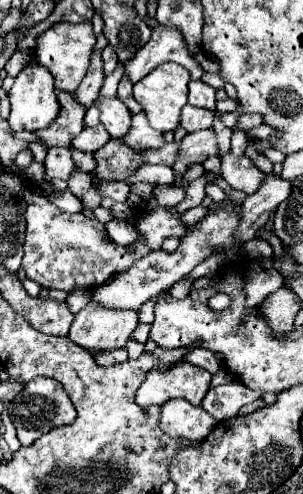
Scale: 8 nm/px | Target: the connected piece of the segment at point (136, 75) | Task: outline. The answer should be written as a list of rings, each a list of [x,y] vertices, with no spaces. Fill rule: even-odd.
[[[158,24],[156,28],[152,28],[148,44],[144,44],[144,48],[140,48],[136,56],[124,64],[126,76],[132,82],[138,82],[162,62],[182,64],[194,80],[200,80],[200,76],[204,74],[200,64],[190,56],[180,32],[176,32],[176,28],[164,28],[162,24]]]

